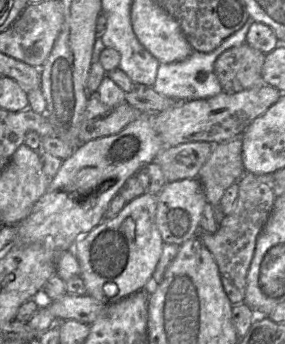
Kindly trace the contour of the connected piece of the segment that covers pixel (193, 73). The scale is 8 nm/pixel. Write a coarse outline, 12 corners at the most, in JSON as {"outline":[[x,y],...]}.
{"outline":[[254,23],[216,49],[193,50],[184,60],[160,63],[153,90],[182,101],[206,99],[223,88],[214,63],[246,42]]}

